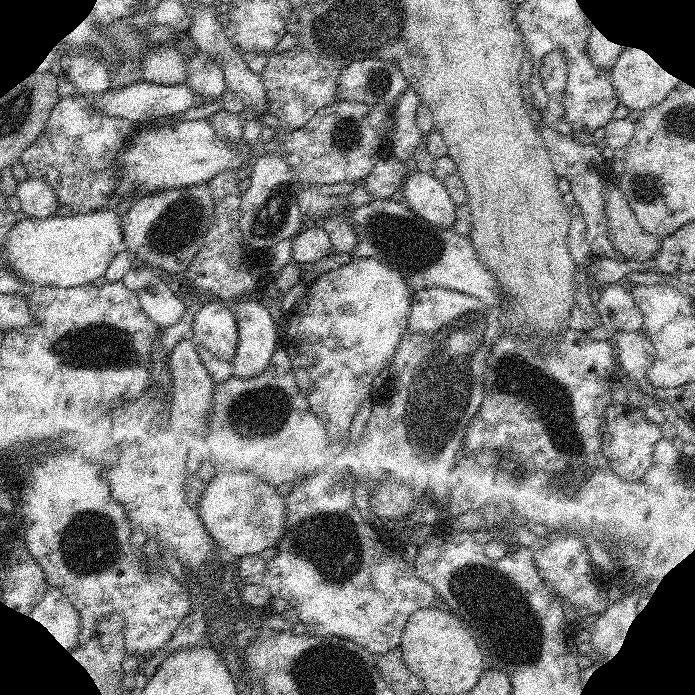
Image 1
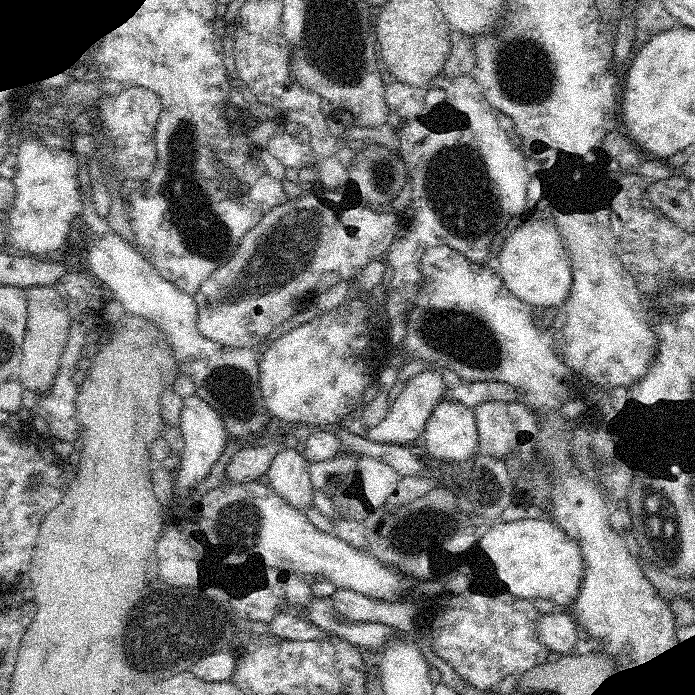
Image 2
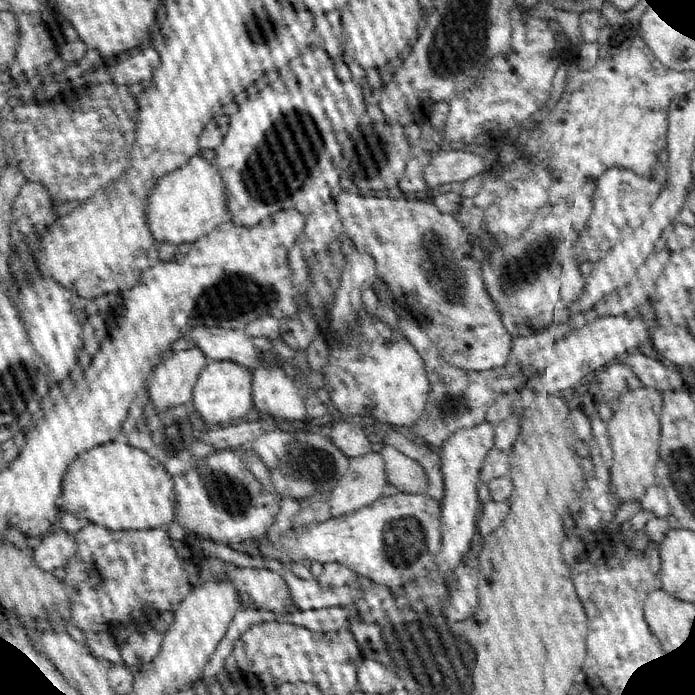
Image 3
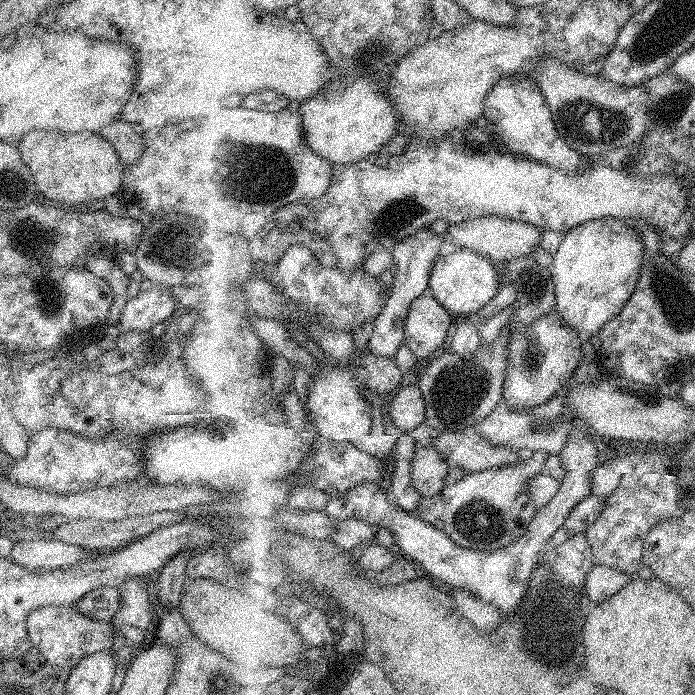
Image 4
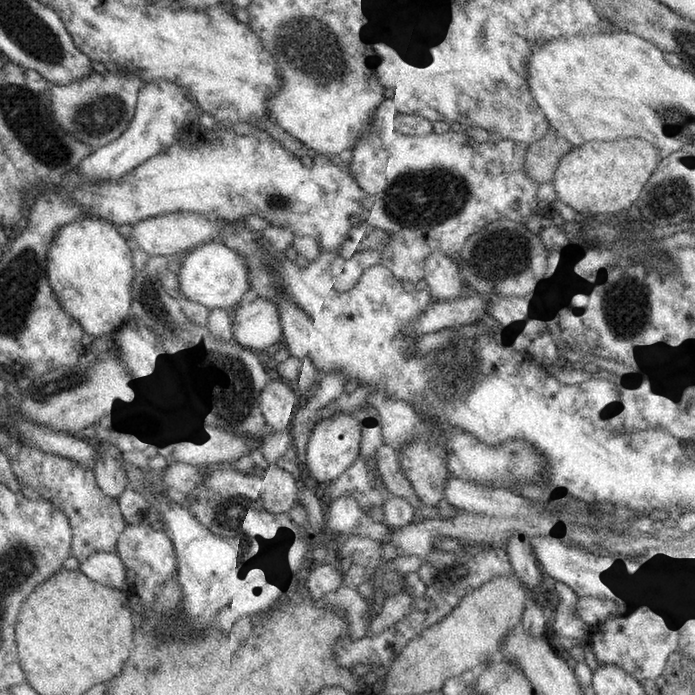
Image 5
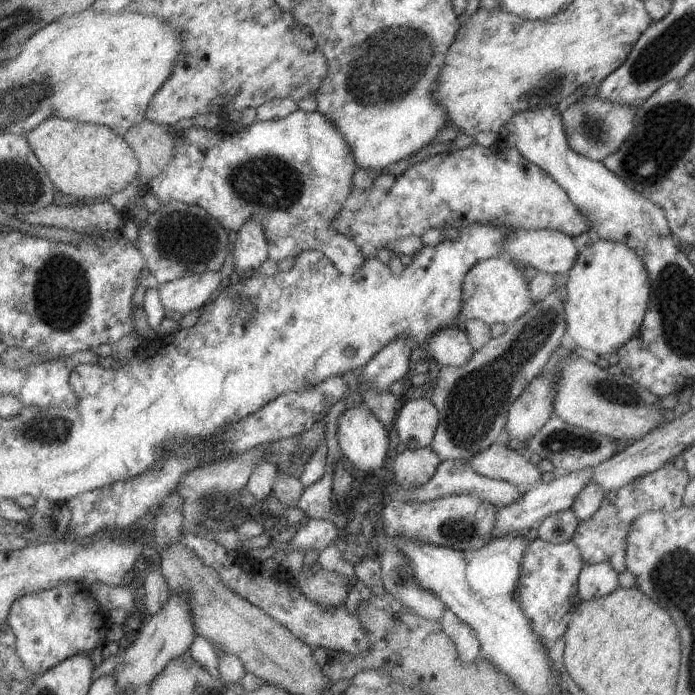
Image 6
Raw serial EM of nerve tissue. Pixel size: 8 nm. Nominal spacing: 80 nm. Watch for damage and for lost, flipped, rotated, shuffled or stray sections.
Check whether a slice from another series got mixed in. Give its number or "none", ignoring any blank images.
none

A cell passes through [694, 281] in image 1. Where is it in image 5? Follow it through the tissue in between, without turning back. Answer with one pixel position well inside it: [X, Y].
[621, 694]

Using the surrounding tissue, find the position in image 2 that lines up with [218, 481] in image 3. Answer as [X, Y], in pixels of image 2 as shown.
[429, 524]

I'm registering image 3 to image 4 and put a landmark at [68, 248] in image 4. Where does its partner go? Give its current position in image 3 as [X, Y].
[445, 69]

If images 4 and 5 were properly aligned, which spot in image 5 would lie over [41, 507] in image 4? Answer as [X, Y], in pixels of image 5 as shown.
[663, 514]

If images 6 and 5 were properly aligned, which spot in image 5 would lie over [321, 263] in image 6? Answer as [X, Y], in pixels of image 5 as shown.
[369, 279]

